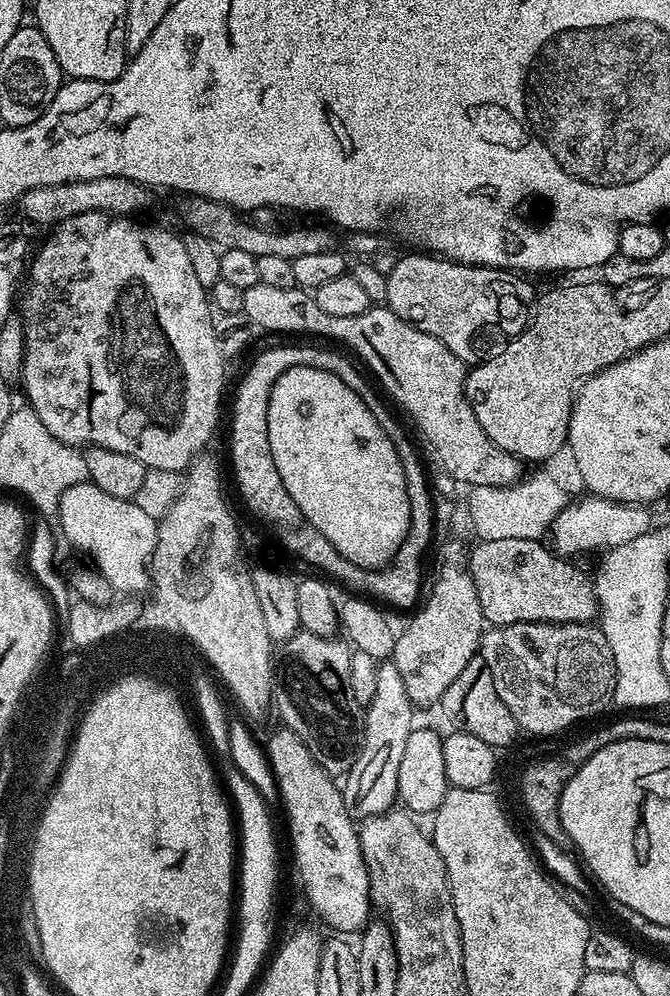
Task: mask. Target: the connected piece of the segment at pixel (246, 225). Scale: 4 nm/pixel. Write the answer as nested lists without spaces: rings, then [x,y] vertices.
[[[185,195],[181,200],[184,201],[177,206],[176,212],[180,215],[181,222],[185,224],[183,227],[194,234],[202,234],[202,238],[210,238],[210,242],[214,242],[221,250],[233,248],[255,256],[271,254],[293,260],[303,258],[305,254],[331,252],[334,248],[331,227],[328,227],[329,229],[281,227],[279,230],[258,230],[258,226],[254,226],[247,215],[241,214],[228,204],[207,200],[201,196]]]

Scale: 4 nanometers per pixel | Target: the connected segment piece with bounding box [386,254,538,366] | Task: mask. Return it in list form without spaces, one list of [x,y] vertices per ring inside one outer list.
[[[436,254],[418,255],[422,256],[401,255],[398,266],[390,270],[386,282],[386,306],[407,324],[438,338],[438,342],[442,342],[465,365],[477,363],[478,355],[472,343],[476,335],[499,314],[500,296],[512,295],[518,303],[529,305],[537,299],[538,292],[528,281],[531,279],[511,270],[458,264]]]

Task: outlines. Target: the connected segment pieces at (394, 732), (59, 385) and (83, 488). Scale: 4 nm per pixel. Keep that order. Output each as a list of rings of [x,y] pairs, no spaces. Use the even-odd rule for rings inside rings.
[[[391,662],[381,663],[374,702],[370,702],[362,716],[360,752],[342,784],[346,806],[357,821],[369,820],[397,803],[398,765],[402,763],[402,754],[406,750],[406,738],[410,738],[414,727],[412,712],[414,705],[406,694],[406,682],[402,682],[398,666]]]
[[[87,212],[86,214],[78,214],[74,218],[66,218],[61,224],[55,225],[51,229],[52,237],[41,246],[31,257],[32,265],[28,268],[28,289],[18,300],[19,319],[24,326],[24,361],[20,367],[19,383],[24,384],[24,396],[27,407],[32,408],[33,412],[38,414],[38,418],[42,420],[42,424],[46,429],[58,440],[58,442],[70,444],[73,446],[91,446],[93,448],[105,448],[106,450],[114,450],[118,454],[126,454],[130,458],[134,458],[138,462],[142,462],[149,470],[157,468],[158,470],[170,470],[171,472],[183,473],[193,460],[197,459],[205,451],[204,448],[208,444],[208,439],[212,436],[212,431],[216,428],[216,419],[220,416],[220,399],[224,396],[224,364],[226,358],[218,350],[218,338],[214,338],[214,312],[210,307],[210,296],[206,289],[202,286],[202,282],[198,282],[194,270],[190,267],[190,257],[186,255],[186,246],[183,239],[179,235],[175,236],[172,232],[167,232],[164,228],[155,228],[152,224],[135,224],[135,219],[121,218],[119,216],[110,216],[106,212]]]
[[[91,482],[70,486],[60,498],[58,519],[60,518],[59,531],[64,531],[64,536],[76,548],[81,548],[88,556],[96,559],[94,568],[110,582],[117,593],[136,594],[132,592],[149,591],[150,588],[150,561],[152,552],[156,549],[156,529],[158,522],[142,510],[135,500],[113,498],[106,494],[106,490],[98,490]]]

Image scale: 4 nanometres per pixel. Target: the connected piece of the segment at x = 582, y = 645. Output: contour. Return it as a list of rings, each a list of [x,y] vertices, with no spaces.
[[[522,622],[492,626],[480,639],[479,655],[483,656],[490,674],[494,674],[494,690],[506,702],[506,710],[514,714],[517,725],[536,736],[552,736],[564,732],[579,720],[596,716],[612,704],[612,691],[616,685],[614,650],[606,642],[606,634],[595,623],[543,624]]]

